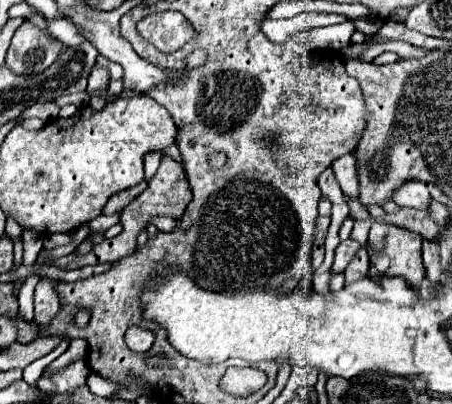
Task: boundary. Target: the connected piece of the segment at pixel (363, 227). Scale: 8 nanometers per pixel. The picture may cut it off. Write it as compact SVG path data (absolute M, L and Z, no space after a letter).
M357 219L355 225L353 225L353 231L351 231L351 239L357 241L359 245L365 245L367 243L367 233L369 233L369 227L371 227L371 221L363 221L363 219Z

